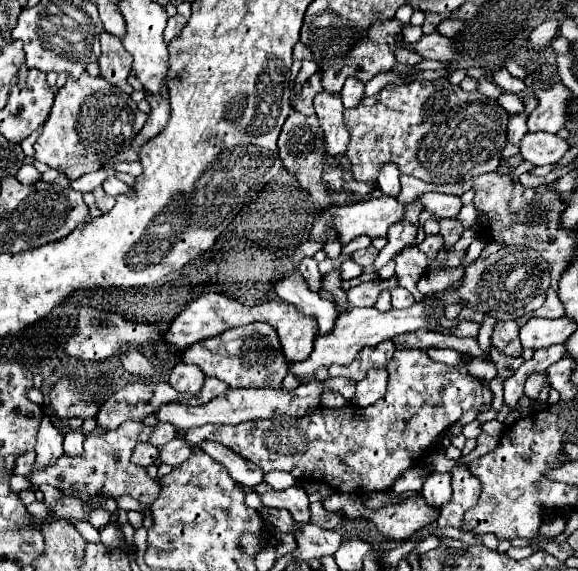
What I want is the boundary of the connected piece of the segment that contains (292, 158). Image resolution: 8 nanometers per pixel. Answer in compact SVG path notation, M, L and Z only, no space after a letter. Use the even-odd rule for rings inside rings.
M291 112L287 122L283 124L283 130L279 134L279 156L283 160L283 166L299 180L299 184L309 192L309 196L313 198L315 204L319 206L327 206L327 204L349 204L349 198L357 198L357 202L367 200L371 196L371 192L377 188L377 182L357 182L351 174L351 164L347 160L347 156L343 156L343 168L345 168L345 176L343 180L347 182L347 186L343 186L343 194L337 194L335 198L331 198L331 194L327 194L327 186L323 186L323 154L325 154L325 146L323 146L323 132L319 130L319 118L317 114L305 116L299 112Z

